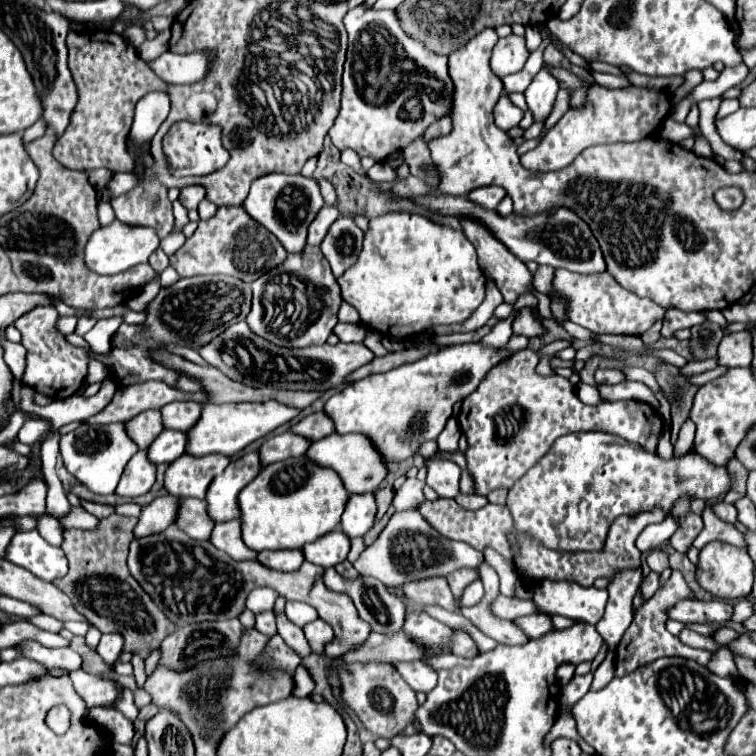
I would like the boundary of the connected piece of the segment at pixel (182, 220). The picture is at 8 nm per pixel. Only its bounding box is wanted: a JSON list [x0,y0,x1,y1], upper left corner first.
[172,200,189,234]

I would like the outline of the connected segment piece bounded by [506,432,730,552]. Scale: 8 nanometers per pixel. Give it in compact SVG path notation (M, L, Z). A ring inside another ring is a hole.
M572 432L558 438L556 444L552 444L552 448L538 460L534 468L528 470L520 480L516 480L516 484L508 490L506 506L514 518L516 530L520 534L532 536L546 548L562 552L600 552L600 548L604 548L610 524L622 514L634 516L660 508L668 516L676 500L680 498L710 500L712 496L718 496L728 490L728 470L710 464L694 450L686 452L684 456L672 456L670 460L662 460L658 454L644 452L644 448L614 434Z

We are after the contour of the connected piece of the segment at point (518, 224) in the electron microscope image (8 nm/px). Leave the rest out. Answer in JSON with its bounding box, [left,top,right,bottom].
[412,196,606,274]

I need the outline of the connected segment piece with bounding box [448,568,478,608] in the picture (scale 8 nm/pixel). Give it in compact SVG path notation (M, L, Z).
M462 568L462 570L452 572L452 574L448 576L448 584L450 584L450 588L452 588L456 608L460 608L460 596L462 596L464 588L466 588L470 582L474 582L474 580L478 580L478 572L476 572L476 570L470 570L470 568Z

